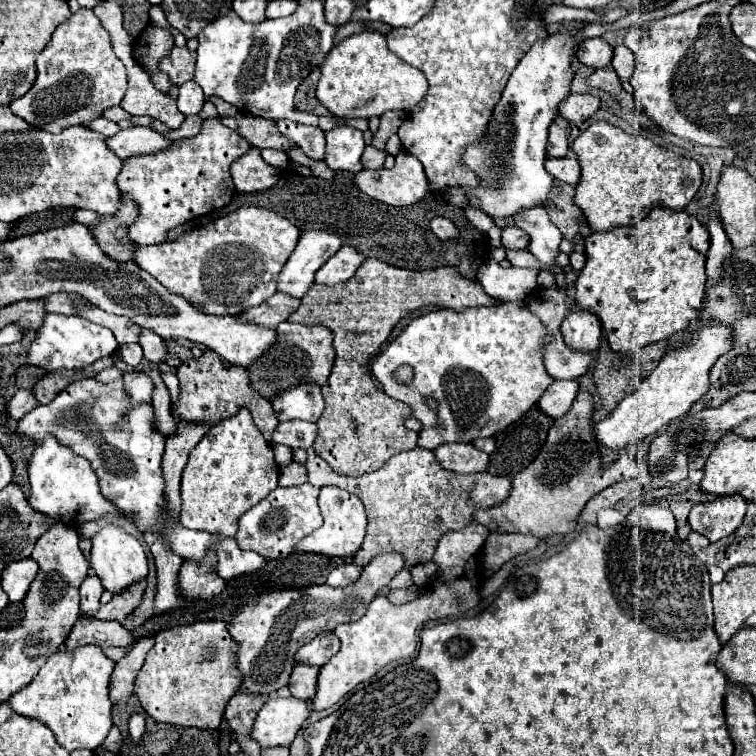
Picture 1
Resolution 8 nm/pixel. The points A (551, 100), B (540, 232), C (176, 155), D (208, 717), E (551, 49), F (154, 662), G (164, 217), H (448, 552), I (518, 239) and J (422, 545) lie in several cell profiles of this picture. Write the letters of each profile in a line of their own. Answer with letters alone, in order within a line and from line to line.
A E
B
C G
D F
H
I
J

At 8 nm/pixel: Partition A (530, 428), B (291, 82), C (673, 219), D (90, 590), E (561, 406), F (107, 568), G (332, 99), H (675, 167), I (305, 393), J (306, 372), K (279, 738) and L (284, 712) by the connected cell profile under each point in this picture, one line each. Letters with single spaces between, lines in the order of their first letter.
A
B
C
D
E
F
G
H
I
J
K L

